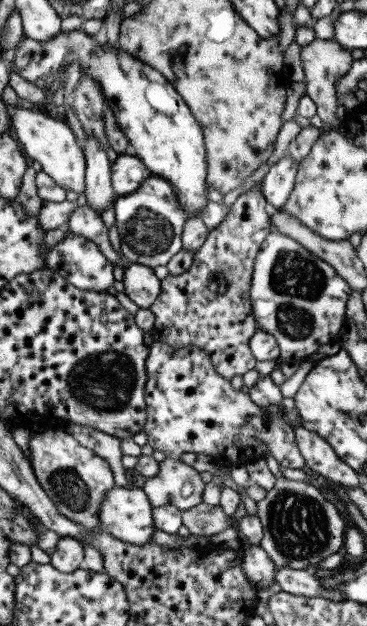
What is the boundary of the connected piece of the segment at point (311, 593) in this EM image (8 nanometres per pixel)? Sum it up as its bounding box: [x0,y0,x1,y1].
[274,568,344,602]

